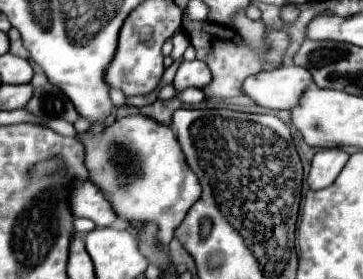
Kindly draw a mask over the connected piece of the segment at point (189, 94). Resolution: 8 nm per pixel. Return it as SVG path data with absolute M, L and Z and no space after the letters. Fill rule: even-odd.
M186 88L184 92L180 92L176 96L180 102L186 102L186 104L200 104L204 100L204 92L198 90L198 88Z

